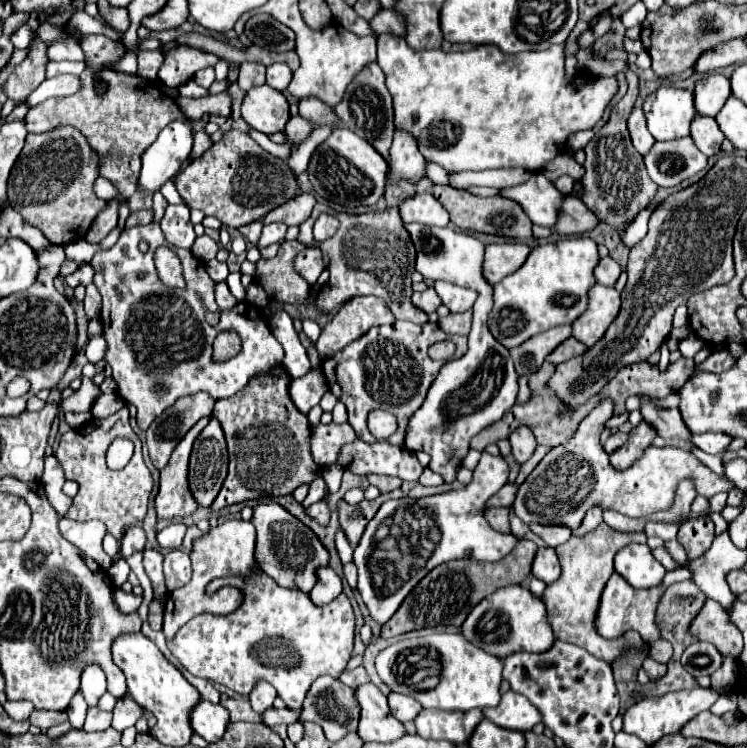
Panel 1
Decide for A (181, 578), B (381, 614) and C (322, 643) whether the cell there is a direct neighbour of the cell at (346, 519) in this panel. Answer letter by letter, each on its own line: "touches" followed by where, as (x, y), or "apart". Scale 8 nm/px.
A: apart
B: touches (374, 514)
C: apart

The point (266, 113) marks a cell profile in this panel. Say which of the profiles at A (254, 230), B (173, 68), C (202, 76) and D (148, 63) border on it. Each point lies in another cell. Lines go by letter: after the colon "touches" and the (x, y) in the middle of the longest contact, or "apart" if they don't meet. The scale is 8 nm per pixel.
A: apart
B: apart
C: apart
D: apart

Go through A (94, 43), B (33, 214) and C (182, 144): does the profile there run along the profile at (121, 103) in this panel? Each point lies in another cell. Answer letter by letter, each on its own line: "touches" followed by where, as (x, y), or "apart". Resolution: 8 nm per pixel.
A: touches (95, 70)
B: touches (92, 147)
C: touches (152, 143)

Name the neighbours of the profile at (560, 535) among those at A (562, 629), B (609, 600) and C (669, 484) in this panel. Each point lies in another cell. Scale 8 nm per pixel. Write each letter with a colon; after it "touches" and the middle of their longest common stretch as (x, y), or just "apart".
A: touches (565, 541)
B: apart
C: touches (552, 524)

